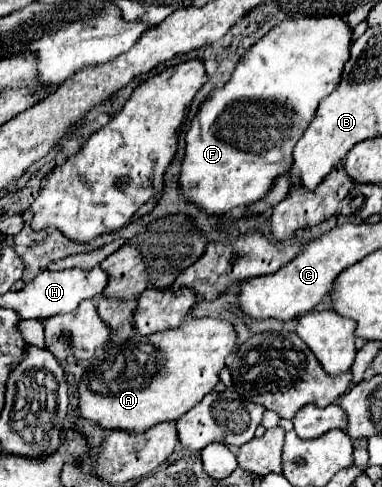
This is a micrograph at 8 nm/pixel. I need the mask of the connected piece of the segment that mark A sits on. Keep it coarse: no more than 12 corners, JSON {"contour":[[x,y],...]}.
{"contour":[[227,319],[105,347],[79,383],[81,417],[147,431],[219,383]]}

